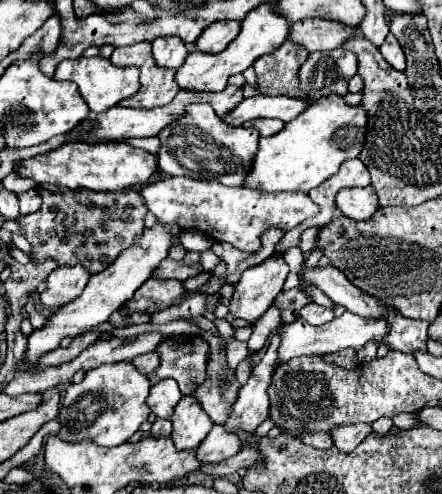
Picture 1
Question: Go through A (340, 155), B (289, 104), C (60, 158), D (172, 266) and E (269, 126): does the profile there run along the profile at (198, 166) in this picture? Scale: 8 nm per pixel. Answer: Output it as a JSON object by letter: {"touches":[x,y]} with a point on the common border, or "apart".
{"A":{"touches":[253,161]},"B":{"touches":[229,124]},"C":{"touches":[157,161]},"D":"apart","E":{"touches":[257,130]}}

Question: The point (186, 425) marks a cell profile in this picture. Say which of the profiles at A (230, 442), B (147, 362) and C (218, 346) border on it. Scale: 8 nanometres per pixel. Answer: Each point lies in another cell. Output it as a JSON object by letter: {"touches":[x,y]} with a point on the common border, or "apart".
{"A":{"touches":[205,436]},"B":"apart","C":{"touches":[203,409]}}

